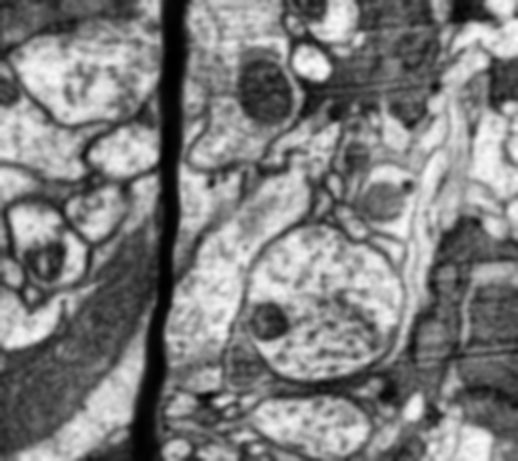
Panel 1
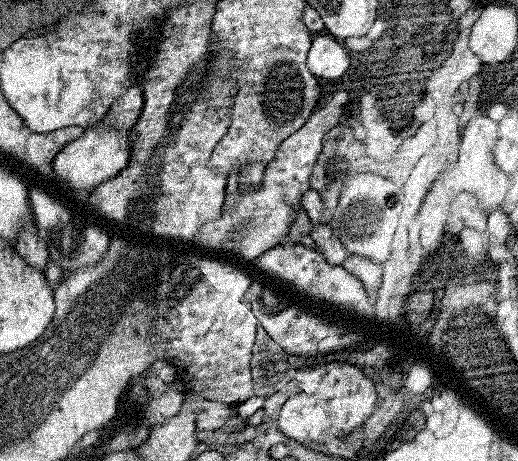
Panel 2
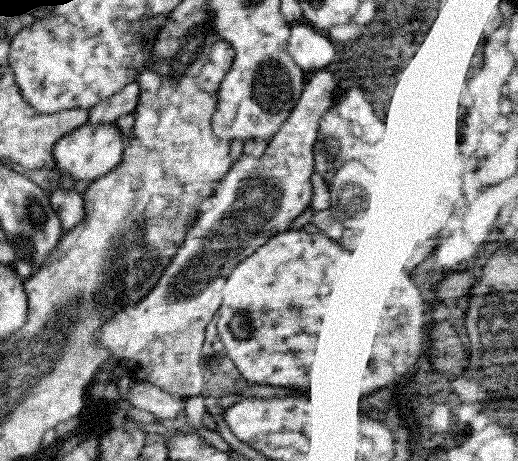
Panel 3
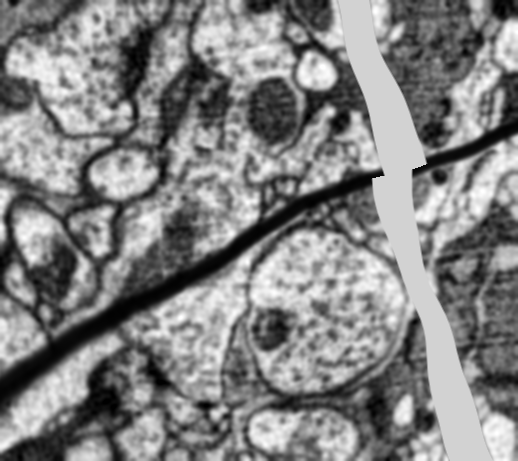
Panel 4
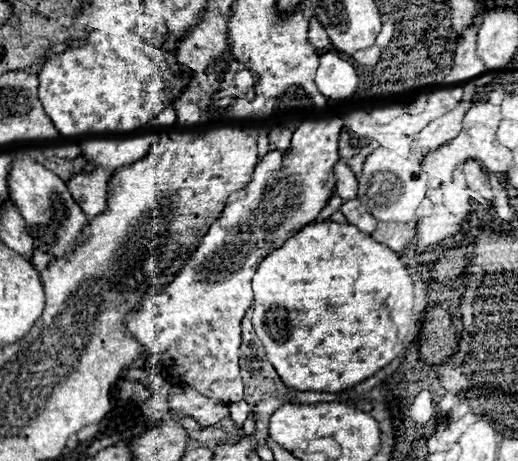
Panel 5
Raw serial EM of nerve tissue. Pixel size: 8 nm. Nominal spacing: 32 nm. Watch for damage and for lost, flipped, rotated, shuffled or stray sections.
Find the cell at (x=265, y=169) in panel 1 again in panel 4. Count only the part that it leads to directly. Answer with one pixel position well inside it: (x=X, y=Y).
(x=287, y=188)

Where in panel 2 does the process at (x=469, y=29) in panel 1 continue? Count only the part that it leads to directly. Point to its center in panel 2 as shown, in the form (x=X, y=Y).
(x=492, y=38)

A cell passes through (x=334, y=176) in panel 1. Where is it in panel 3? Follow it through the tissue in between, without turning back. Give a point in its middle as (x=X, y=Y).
(x=320, y=201)

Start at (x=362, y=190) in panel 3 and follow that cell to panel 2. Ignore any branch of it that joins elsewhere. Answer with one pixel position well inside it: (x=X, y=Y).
(x=368, y=212)

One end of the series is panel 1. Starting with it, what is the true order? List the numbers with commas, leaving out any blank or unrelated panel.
1, 2, 4, 5, 3

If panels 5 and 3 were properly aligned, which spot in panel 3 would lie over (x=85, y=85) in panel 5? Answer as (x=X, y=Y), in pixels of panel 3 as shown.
(x=54, y=54)

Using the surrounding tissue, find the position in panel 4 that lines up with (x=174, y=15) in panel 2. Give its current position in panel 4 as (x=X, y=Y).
(x=154, y=30)

